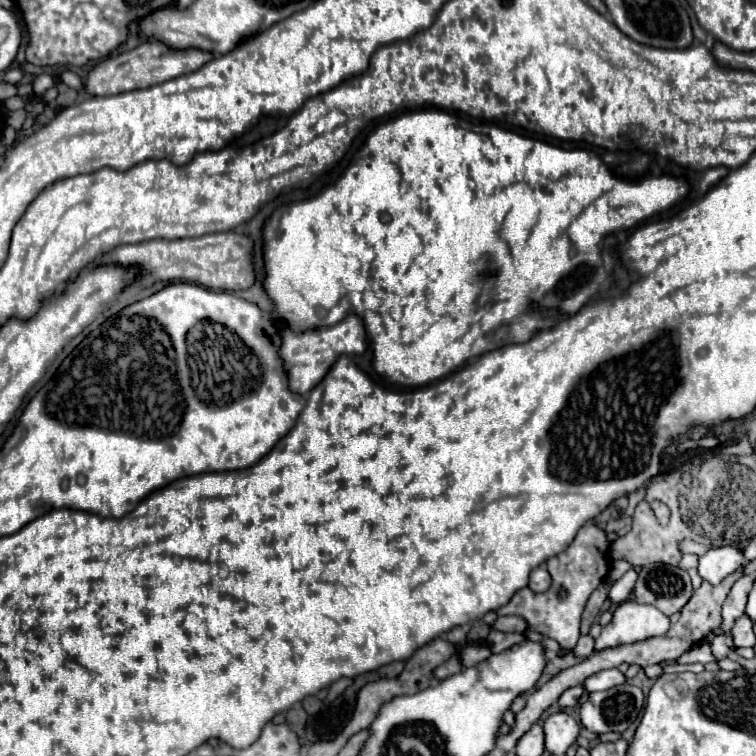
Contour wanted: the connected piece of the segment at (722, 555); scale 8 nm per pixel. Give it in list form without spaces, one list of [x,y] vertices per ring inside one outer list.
[[[734,546],[710,548],[704,556],[698,558],[698,574],[710,584],[720,584],[728,574],[744,564],[742,552]]]

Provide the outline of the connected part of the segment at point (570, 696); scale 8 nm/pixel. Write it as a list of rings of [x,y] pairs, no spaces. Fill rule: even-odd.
[[[582,686],[568,688],[568,690],[566,690],[566,692],[560,696],[560,700],[558,700],[560,708],[574,708],[574,706],[578,704],[578,700],[580,700],[582,692],[584,692],[584,688],[582,688]]]

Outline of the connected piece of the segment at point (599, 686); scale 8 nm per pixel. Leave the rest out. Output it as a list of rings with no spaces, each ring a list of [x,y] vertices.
[[[612,668],[612,670],[602,670],[602,672],[596,672],[592,674],[586,682],[584,682],[584,688],[588,692],[594,692],[594,690],[608,690],[608,688],[614,688],[618,684],[624,684],[626,678],[620,670]]]

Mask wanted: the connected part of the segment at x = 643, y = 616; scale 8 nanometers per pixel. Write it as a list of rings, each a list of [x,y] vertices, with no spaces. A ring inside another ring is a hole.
[[[624,602],[614,610],[612,622],[602,628],[602,634],[596,638],[596,650],[606,650],[606,648],[616,648],[622,644],[634,644],[652,636],[662,636],[670,628],[670,620],[666,614],[662,614],[658,608],[648,606],[648,604],[638,604],[638,602]]]

